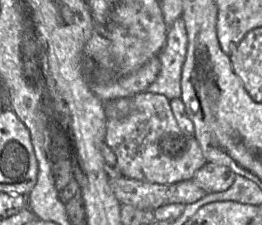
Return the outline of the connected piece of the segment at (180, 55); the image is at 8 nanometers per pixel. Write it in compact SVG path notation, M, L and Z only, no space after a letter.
M182 17L168 27L166 42L158 54L159 73L146 92L164 95L169 100L181 97L181 72L187 50L187 33Z

